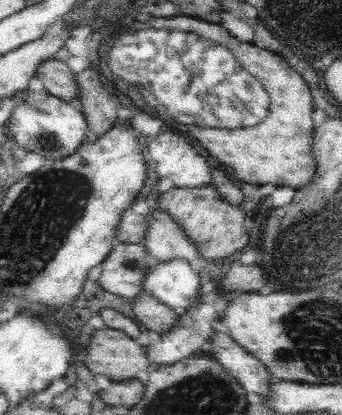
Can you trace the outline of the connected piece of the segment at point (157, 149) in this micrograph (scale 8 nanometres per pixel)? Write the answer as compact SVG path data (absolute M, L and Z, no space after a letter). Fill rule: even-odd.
M157 134L148 140L144 159L153 162L158 178L169 178L175 188L199 188L210 185L211 167L185 138L177 134ZM149 144L149 146L148 146Z

